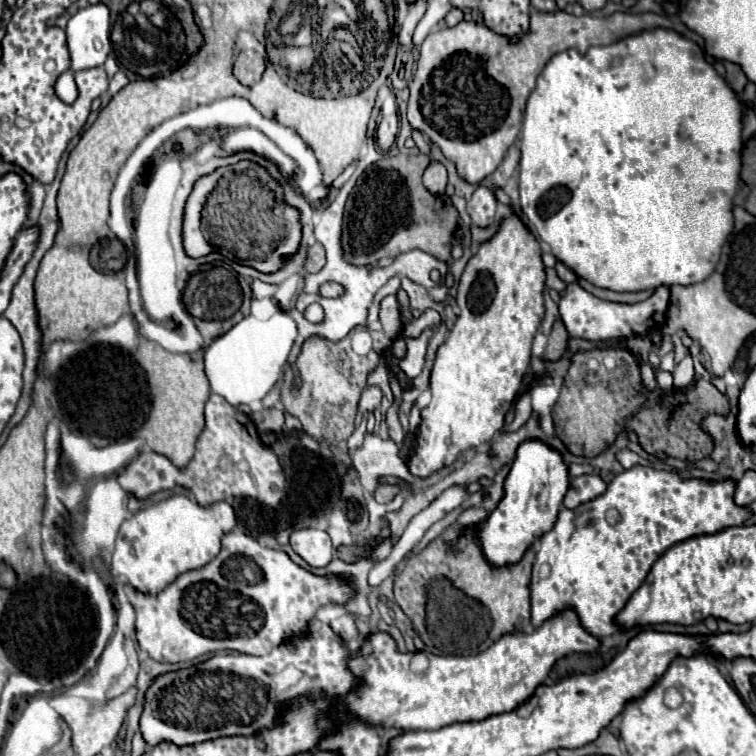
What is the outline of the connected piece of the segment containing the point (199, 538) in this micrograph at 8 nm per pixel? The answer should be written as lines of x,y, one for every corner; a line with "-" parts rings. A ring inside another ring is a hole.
173,494
167,500
133,512
121,524
115,542
111,574
113,578
131,584
139,592
161,592
179,574
211,562
219,554
221,538
231,532
233,526
235,512
227,502
201,506
189,496

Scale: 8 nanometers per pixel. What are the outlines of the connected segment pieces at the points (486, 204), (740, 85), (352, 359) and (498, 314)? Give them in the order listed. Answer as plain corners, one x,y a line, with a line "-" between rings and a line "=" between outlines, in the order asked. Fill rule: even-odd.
479,186
471,200
467,202
467,212
473,220
475,226
489,226
493,222
493,216
495,216
495,206
497,206
497,200
495,200
495,194
493,190
485,188
485,186
=
723,62
723,66
725,66
725,70
727,70
727,82
729,82
729,86
737,92
737,94
741,94
743,92
743,88
745,88
745,84
747,84
747,76
743,74
743,70
739,68
739,64
733,64
733,62
=
387,296
381,302
383,308
383,330
375,332
373,350
367,356
357,356
351,350
351,340
339,340
331,342
321,336
311,336
303,342
301,352
297,356
297,370
301,374
301,396
297,400
287,398
287,408
291,414
297,414
297,418
303,424
303,432
307,432
313,438
325,438
329,442
345,442
353,430
355,430
355,412
357,402
361,398
363,388
367,386
367,376
375,370
375,366
383,358
383,350
393,344
403,330
403,320
399,312
399,302
395,296
=
511,214
503,218
499,230
491,240
483,242
477,254
467,262
465,272
459,280
457,306
461,314
447,340
439,346
437,360
431,372
431,402
421,410
421,426
415,434
415,450
409,460
409,470
415,476
429,476
431,472
449,466
467,448
477,448
493,438
503,428
505,412
511,408
521,380
531,362
531,344
545,316
543,302
545,288
545,266
541,260
541,248
533,232
521,222
519,216

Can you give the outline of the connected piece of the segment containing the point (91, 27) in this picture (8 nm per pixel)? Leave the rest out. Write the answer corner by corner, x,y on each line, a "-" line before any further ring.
103,2
79,8
69,18
65,32
73,70
103,66
107,54
111,52
109,30
109,8

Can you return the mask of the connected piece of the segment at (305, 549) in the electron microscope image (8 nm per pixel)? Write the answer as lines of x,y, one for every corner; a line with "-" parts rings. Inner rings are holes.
321,528
295,530
291,534
291,548
313,568
325,568
335,556
331,538

